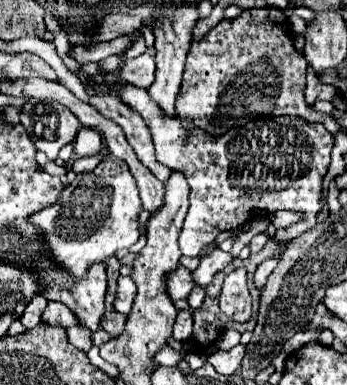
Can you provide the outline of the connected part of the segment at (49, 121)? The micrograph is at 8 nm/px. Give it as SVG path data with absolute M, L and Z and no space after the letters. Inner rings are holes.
M30 99L20 115L20 123L26 127L34 145L48 155L50 161L58 159L58 151L72 143L80 131L80 121L70 109L56 101Z

